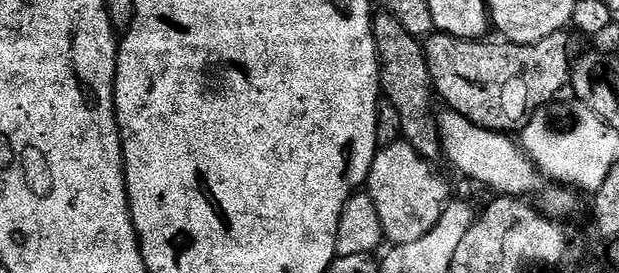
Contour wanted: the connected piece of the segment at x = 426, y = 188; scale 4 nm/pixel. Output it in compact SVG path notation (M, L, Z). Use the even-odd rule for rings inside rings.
M405 142L379 147L374 155L364 188L376 206L376 214L380 214L383 235L391 245L424 238L424 234L440 222L442 211L451 203L450 184L434 168L437 167L431 161L424 160Z

